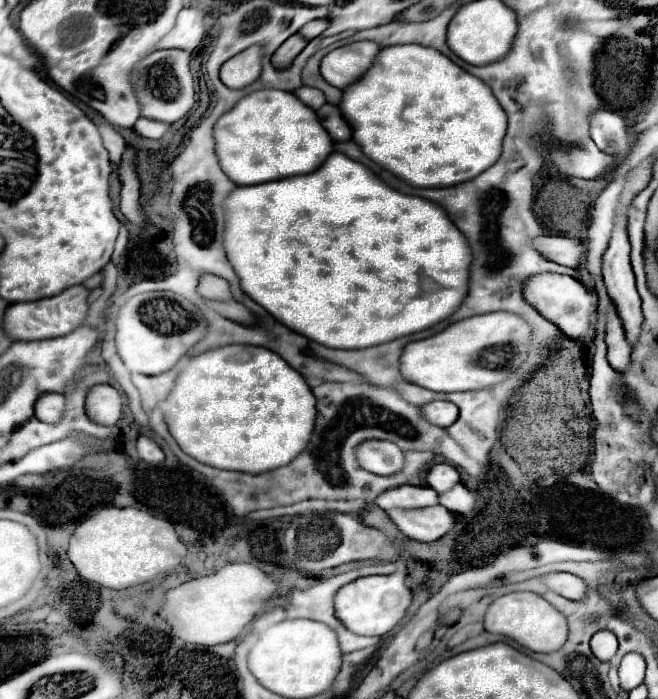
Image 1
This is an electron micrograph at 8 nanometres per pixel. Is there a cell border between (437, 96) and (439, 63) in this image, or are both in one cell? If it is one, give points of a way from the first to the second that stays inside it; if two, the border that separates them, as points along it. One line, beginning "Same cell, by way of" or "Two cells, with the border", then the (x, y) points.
Same cell, by way of (444, 80)

